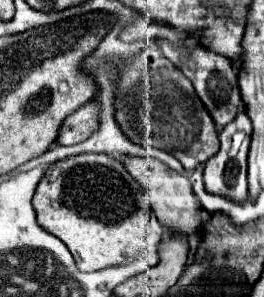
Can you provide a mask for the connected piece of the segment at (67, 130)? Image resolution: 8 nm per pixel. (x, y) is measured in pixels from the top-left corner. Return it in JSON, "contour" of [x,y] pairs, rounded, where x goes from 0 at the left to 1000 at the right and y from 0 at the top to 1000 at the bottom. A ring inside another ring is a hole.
{"contour":[[[360,337],[307,357],[292,377],[254,391],[254,404],[231,418],[216,478],[239,492],[269,492],[292,478],[314,478],[345,444],[375,431],[375,350]]]}

